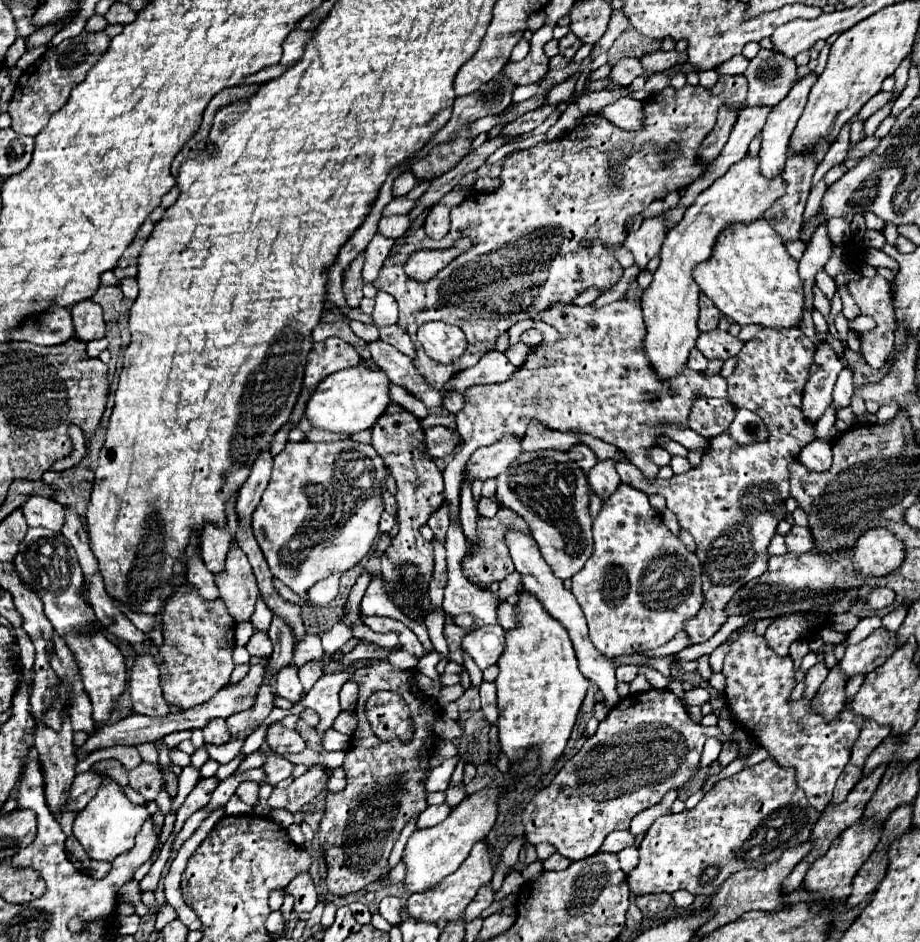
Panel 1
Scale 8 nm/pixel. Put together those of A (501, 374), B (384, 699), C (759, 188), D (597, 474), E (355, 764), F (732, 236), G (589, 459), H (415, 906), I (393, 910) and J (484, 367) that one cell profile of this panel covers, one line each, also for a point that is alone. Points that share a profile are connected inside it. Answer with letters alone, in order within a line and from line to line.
A J
B
C
D
E
F
G
H
I

